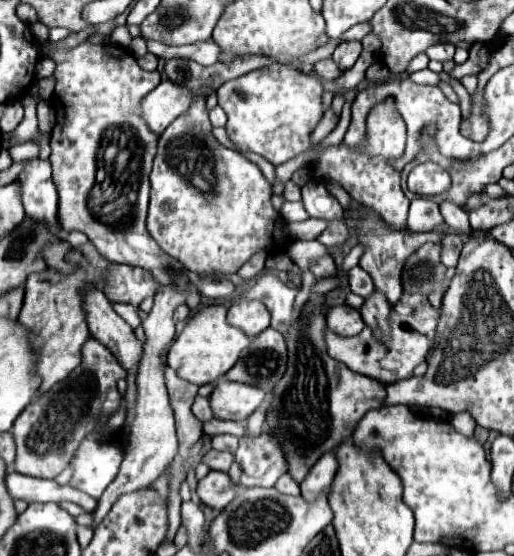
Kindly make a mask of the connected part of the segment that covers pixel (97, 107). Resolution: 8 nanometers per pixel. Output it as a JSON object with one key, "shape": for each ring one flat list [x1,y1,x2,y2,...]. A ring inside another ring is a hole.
{"shape":[[81,43,75,49,67,49,67,51,53,51,41,47,41,51,47,57,55,59,57,63,57,69,53,73,55,95,51,101,57,121,51,131,49,161,53,167,53,181,59,193,57,221,61,229,83,231,95,243,99,253,113,263,125,263,125,265,147,269,153,273,159,285,175,285,177,289,185,289,189,283,185,267,179,265,179,261,167,257,159,249,157,241,147,233,145,227,147,207,149,207,149,187,151,187,149,173,151,173,153,157,157,153,159,137,143,121,141,101,151,89,155,89,161,83,159,71,141,69,129,51,115,43,103,43,103,45],[99,167,103,167,105,171,105,179,101,183,97,181]]}

